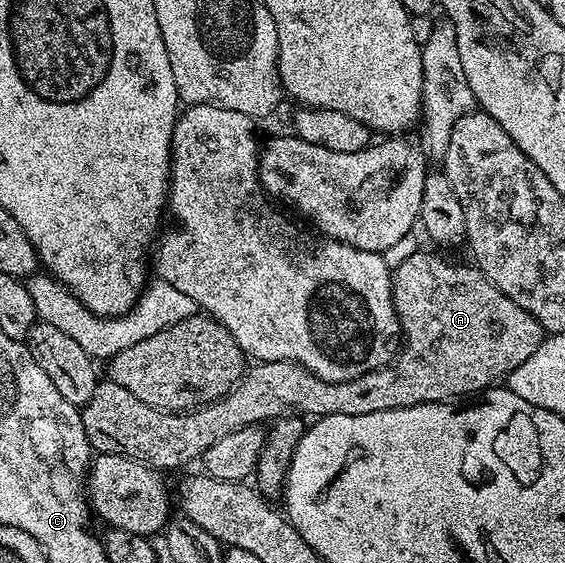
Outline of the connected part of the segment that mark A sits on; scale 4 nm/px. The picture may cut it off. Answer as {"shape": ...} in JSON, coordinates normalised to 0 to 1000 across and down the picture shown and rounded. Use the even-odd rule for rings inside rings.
{"shape":[[[731,449],[712,460],[694,480],[696,536],[710,575],[713,611],[699,639],[674,655],[657,659],[635,673],[607,680],[568,677],[550,659],[519,641],[464,641],[450,647],[427,675],[386,712],[365,716],[340,730],[296,734],[288,726],[260,723],[253,709],[239,709],[232,694],[211,687],[211,680],[191,673],[173,675],[168,702],[147,723],[150,771],[159,792],[172,805],[202,805],[253,819],[280,837],[320,833],[342,817],[361,813],[373,787],[388,787],[395,773],[423,766],[439,755],[460,757],[462,748],[481,750],[506,735],[538,737],[547,744],[579,737],[657,737],[657,730],[719,726],[736,719],[761,719],[772,712],[802,716],[807,705],[830,705],[835,698],[857,700],[881,680],[892,679],[903,663],[940,638],[947,623],[965,607],[965,584],[912,531],[897,531],[876,503],[855,490],[842,469],[793,471],[766,449]]]}

